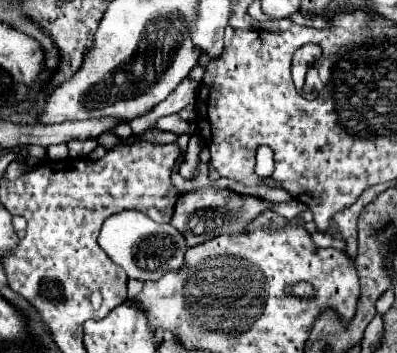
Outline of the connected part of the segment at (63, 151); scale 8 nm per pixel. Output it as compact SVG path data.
M67 144L51 145L47 148L47 155L50 160L58 161L69 157Z

